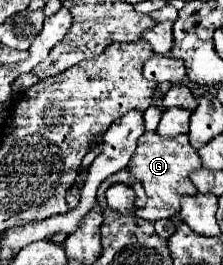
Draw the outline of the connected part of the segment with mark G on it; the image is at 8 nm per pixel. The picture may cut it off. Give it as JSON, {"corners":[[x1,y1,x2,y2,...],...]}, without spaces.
{"corners":[[144,132,142,138,138,138,138,148,134,158,130,158,130,166,126,166,130,170,130,174,142,182,148,202,144,208,140,208,136,212,138,218,144,220,164,220,164,218,172,218,174,214,180,212,180,198,184,194,194,196,198,190,192,186,188,174,192,170,198,170,202,166,200,158,198,158,198,150,194,150,188,142,186,134,178,134,174,138,162,138,158,132]]}

